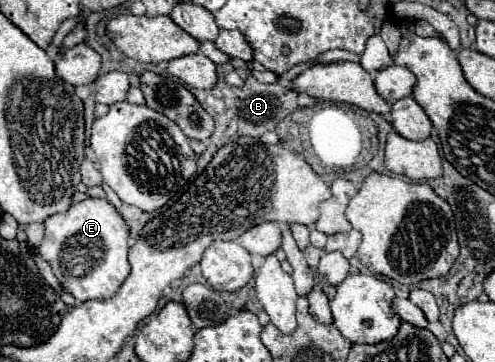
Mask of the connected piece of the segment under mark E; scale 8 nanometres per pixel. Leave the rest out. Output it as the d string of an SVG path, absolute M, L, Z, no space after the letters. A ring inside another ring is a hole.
M86 198L72 204L70 210L62 214L52 214L44 224L46 234L38 252L52 266L64 290L68 290L78 302L112 298L112 294L116 294L130 274L130 228L114 204L106 198Z

